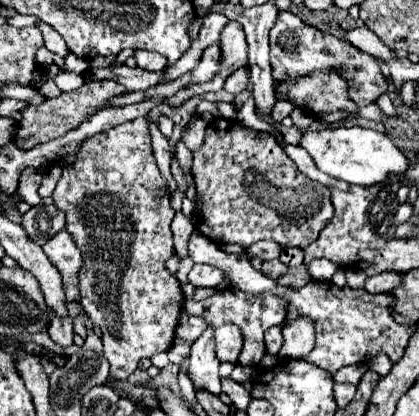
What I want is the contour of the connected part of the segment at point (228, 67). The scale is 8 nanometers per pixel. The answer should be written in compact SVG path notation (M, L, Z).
M228 22L226 28L222 30L222 38L220 38L220 46L222 46L222 66L220 72L216 74L216 80L208 82L208 84L200 84L200 88L188 88L188 92L180 92L180 96L172 96L170 104L172 106L180 106L186 98L194 96L194 94L202 94L202 92L218 92L222 90L226 78L236 72L238 68L248 64L248 42L246 42L246 34L240 22Z

